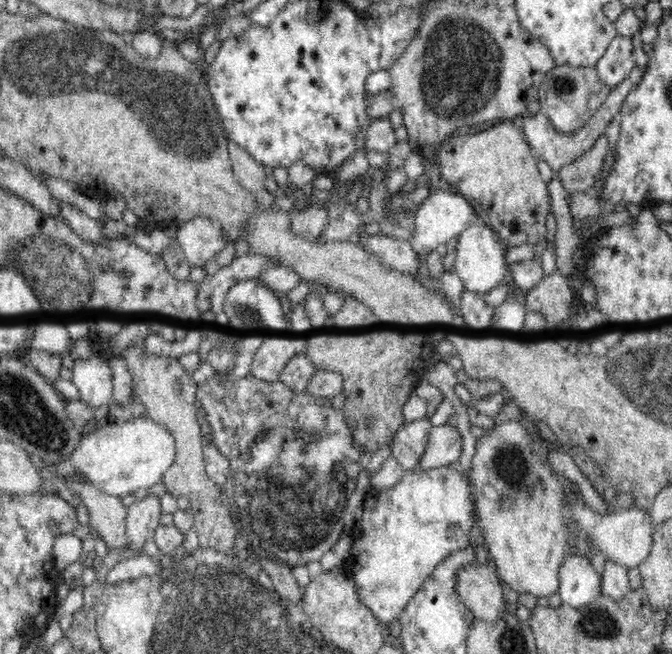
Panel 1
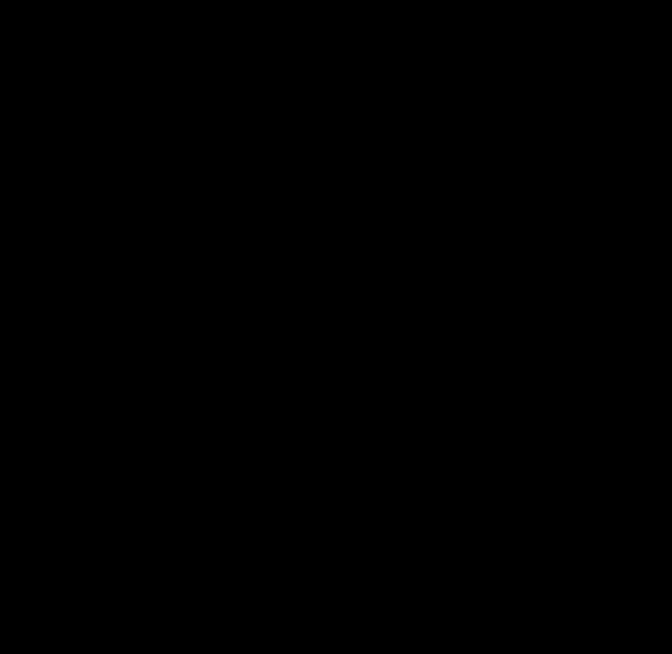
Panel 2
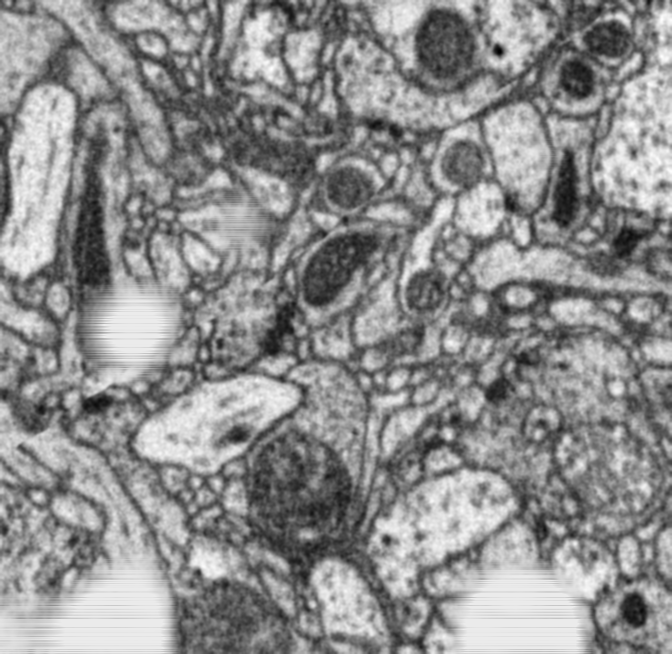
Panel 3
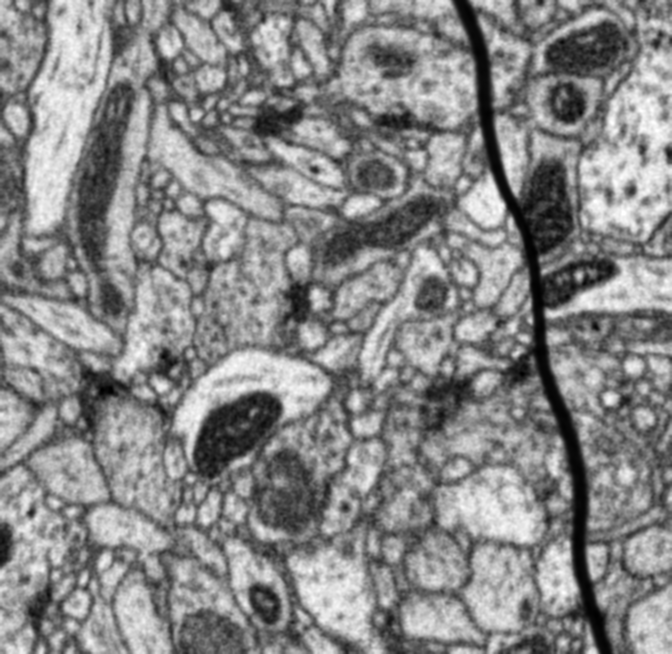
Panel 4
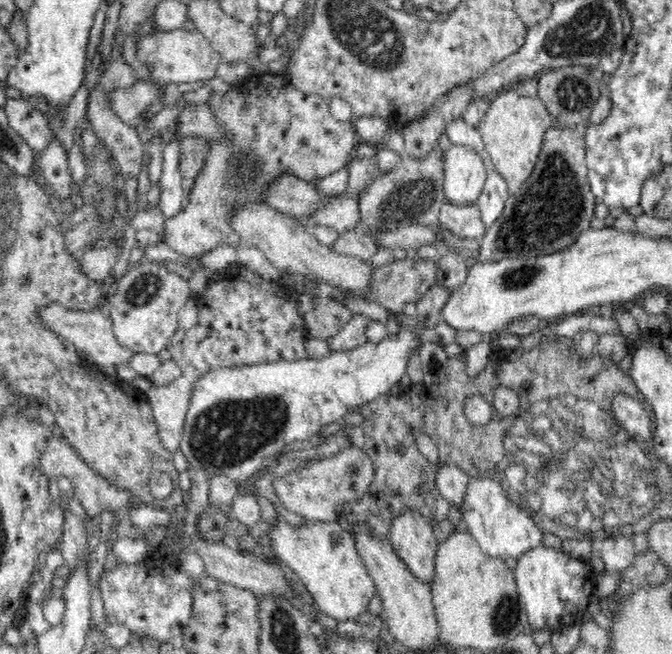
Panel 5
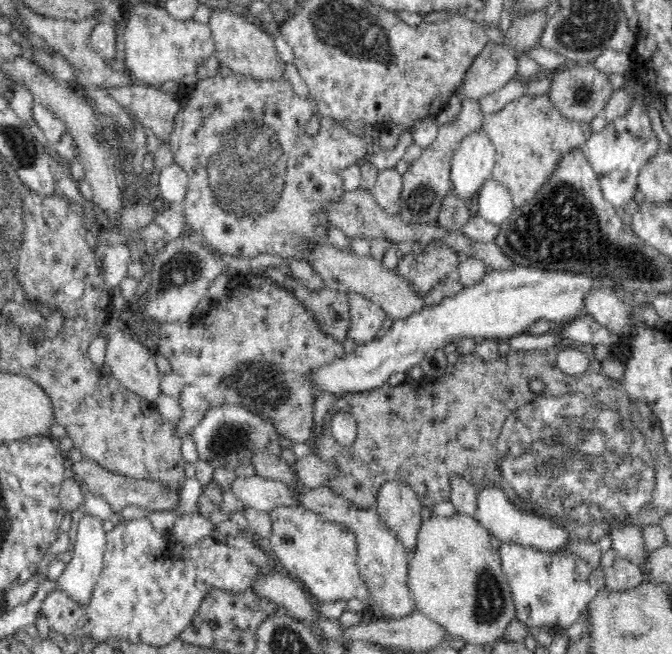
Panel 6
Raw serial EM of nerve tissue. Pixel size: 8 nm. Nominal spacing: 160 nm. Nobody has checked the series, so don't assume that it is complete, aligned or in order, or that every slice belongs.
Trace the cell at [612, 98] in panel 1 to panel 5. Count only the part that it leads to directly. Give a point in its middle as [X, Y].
[547, 214]

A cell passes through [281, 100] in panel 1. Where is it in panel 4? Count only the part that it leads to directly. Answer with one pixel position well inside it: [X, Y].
[271, 38]

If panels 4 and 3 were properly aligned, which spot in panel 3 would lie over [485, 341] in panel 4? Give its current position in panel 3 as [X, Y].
[475, 338]

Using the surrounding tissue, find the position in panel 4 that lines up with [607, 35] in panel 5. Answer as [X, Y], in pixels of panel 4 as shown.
[613, 41]

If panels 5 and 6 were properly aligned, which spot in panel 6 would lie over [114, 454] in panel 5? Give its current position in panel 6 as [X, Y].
[122, 466]

